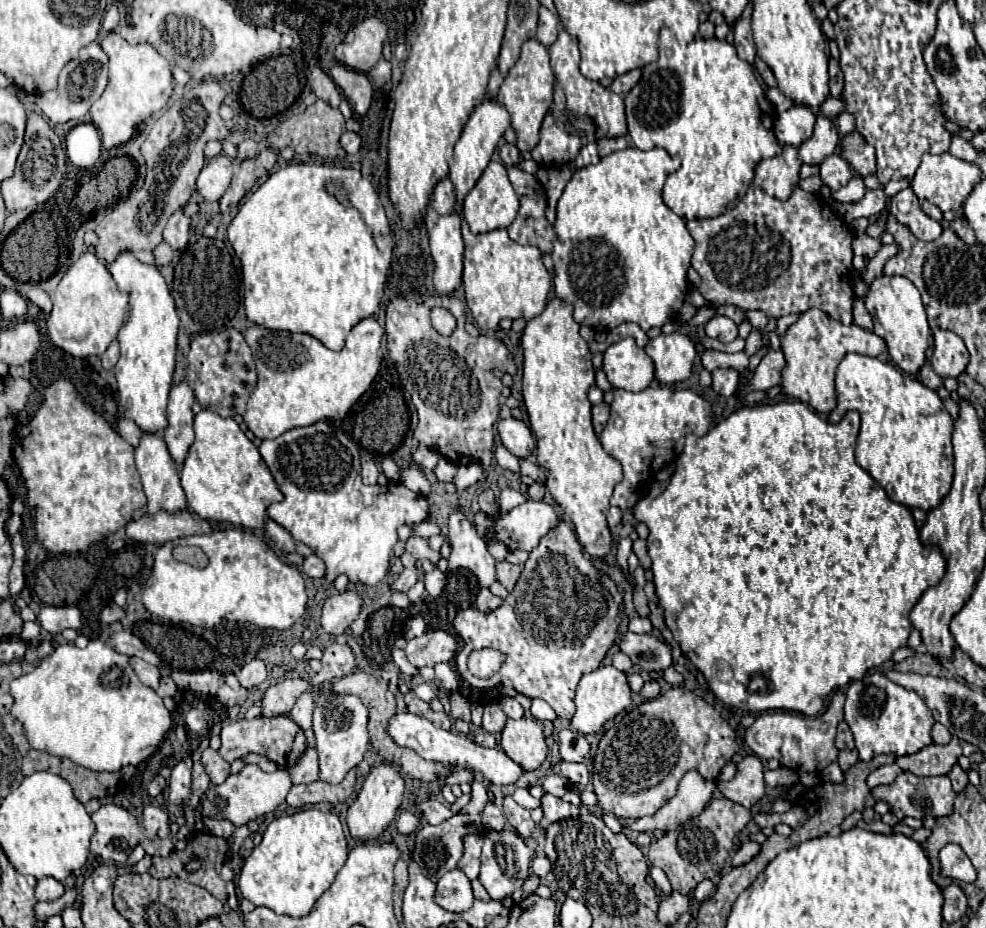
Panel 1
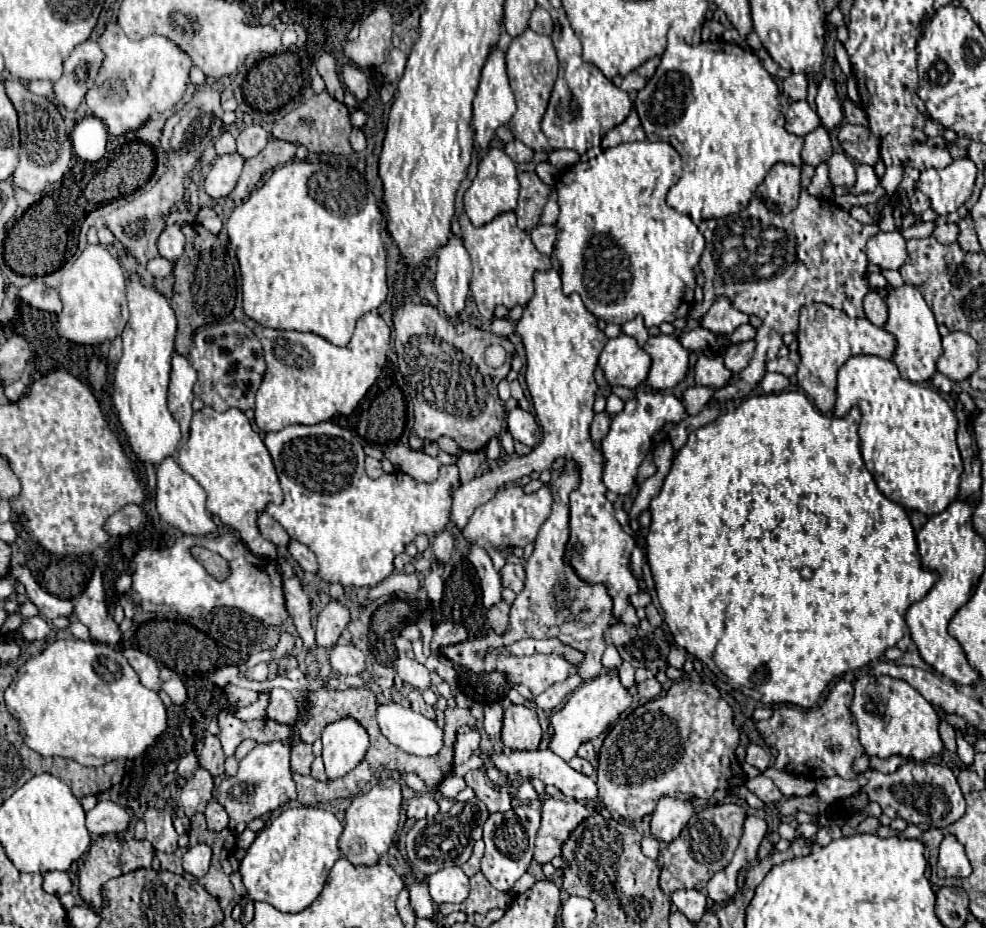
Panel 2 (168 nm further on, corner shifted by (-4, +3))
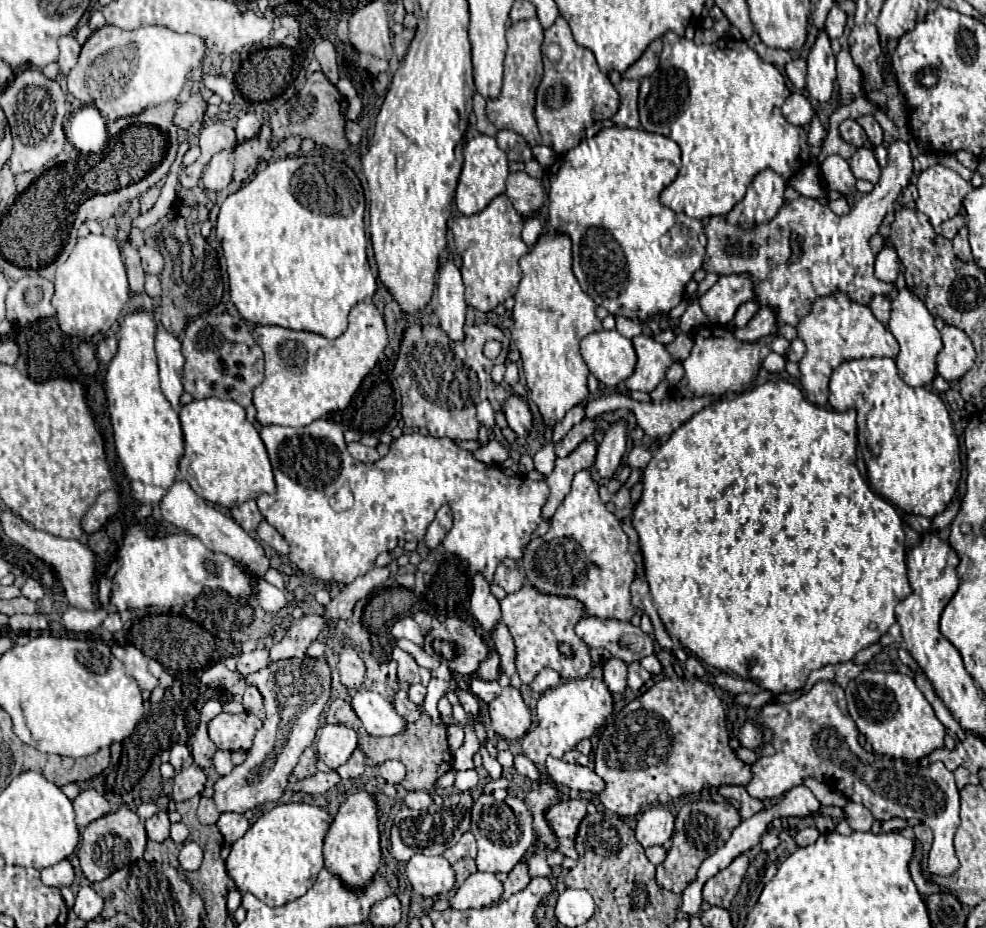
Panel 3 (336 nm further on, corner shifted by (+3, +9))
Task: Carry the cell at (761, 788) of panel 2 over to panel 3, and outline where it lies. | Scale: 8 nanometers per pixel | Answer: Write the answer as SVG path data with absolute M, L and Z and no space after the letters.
M818 681L808 693L802 693L790 703L768 703L758 711L758 723L772 731L776 753L760 757L752 765L752 779L746 785L750 797L760 801L776 799L792 787L802 785L806 775L814 777L842 791L850 801L868 807L878 821L892 817L920 819L934 833L928 871L932 875L952 875L954 869L958 869L952 839L960 825L960 797L954 775L940 761L920 765L864 751L858 743L858 735L854 735L858 729L846 709L844 689L840 685Z

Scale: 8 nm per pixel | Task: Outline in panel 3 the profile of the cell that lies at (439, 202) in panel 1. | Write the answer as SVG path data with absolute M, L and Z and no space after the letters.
M498 195L484 211L476 215L460 215L454 219L452 233L456 249L462 257L462 279L466 287L466 301L478 311L492 311L506 297L516 293L522 279L518 261L522 255L530 253L530 247L522 241L520 233L524 227L524 217L510 205L506 195Z

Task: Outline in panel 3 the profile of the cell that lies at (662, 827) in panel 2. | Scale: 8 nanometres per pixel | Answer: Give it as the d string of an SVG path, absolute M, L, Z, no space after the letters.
M664 805L650 807L642 813L636 825L636 839L642 847L664 845L674 831L674 815Z

